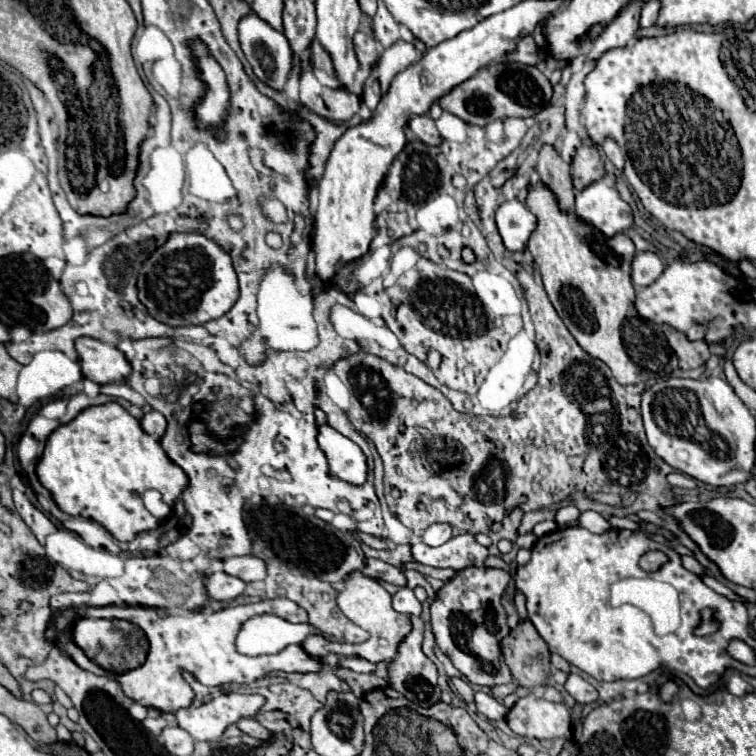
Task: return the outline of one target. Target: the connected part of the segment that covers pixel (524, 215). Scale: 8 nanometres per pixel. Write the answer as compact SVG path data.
M509 200L497 208L497 228L509 250L525 250L531 232L535 230L535 216L529 212L525 202Z

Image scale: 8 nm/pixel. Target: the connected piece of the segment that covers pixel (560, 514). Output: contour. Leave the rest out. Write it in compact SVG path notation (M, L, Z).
M563 506L563 508L559 508L559 510L557 510L555 520L557 520L559 528L565 528L565 526L575 526L575 524L577 524L579 514L581 514L581 512L579 512L575 506Z

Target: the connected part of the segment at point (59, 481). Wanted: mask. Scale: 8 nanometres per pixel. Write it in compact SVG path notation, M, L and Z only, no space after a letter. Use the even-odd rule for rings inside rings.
M117 402L91 406L69 424L59 426L47 440L37 464L37 476L63 512L99 522L121 542L129 542L139 532L159 526L157 518L143 506L145 490L159 490L163 500L173 506L189 484L187 474L171 462L159 440L145 434L139 420ZM61 444L67 444L67 458L63 458L65 446Z

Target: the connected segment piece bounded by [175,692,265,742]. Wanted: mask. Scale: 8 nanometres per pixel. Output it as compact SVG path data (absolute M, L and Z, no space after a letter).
M229 692L213 698L199 708L181 708L175 712L179 728L187 730L193 740L219 740L227 726L235 724L239 718L251 718L263 706L265 698L261 694L241 694Z

